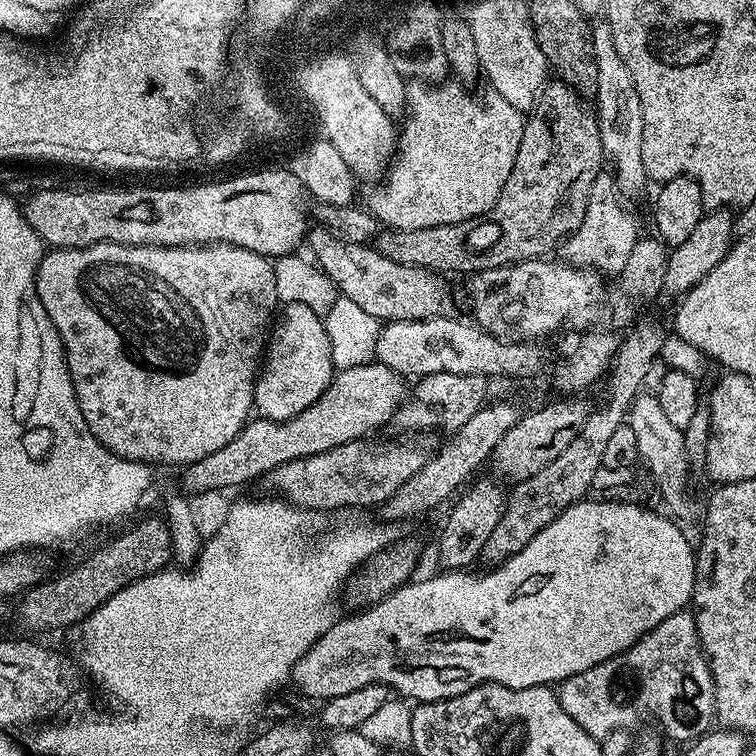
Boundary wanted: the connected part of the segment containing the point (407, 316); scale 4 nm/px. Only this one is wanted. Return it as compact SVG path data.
M322 224L313 225L308 230L307 244L315 265L331 278L337 293L355 302L379 322L426 320L443 317L451 311L445 279L435 271L397 264L381 256L371 245L339 239Z

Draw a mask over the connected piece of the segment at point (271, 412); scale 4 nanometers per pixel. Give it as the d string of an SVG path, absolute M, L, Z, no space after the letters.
M304 304L285 305L271 331L261 371L257 375L255 411L266 420L293 419L319 400L331 383L335 370L323 319Z

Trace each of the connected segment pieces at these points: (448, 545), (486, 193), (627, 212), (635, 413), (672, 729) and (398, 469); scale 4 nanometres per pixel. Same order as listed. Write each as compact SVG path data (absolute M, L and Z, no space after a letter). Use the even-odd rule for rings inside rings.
M473 479L447 509L448 517L445 518L444 529L440 532L441 569L471 569L475 565L472 563L483 557L484 548L490 542L490 534L494 534L494 526L498 526L498 518L502 518L506 503L505 489L500 489L501 485L495 479L492 479L493 481L480 479Z
M444 82L441 84L416 84L407 91L406 115L402 120L404 126L403 128L401 126L398 132L397 149L385 173L384 179L373 187L375 189L367 196L366 201L364 201L365 207L383 225L392 227L394 230L412 230L438 225L464 223L479 219L481 218L480 216L486 216L488 213L491 213L492 208L496 205L497 200L499 200L501 190L506 184L506 179L510 176L510 171L514 168L514 160L516 159L518 147L520 147L520 140L522 140L522 134L526 130L526 124L524 124L524 119L526 118L516 107L511 106L510 102L506 101L506 98L502 98L500 94L491 88L485 89L485 92L480 96L480 101L463 88L465 87L458 82Z
M601 174L590 186L590 198L586 202L586 218L574 234L563 241L562 249L569 261L576 266L590 266L593 272L605 277L615 277L630 259L630 250L634 250L638 239L636 233L636 216L630 209L624 208L625 201L616 191L613 177Z
M641 392L632 400L626 422L635 430L638 450L643 463L646 462L656 480L656 486L662 499L682 500L688 488L688 474L692 472L691 462L685 448L684 431L667 421L659 397L655 394Z
M685 610L670 614L654 630L650 630L634 646L630 646L620 656L610 658L582 674L574 674L559 685L560 705L591 736L603 738L611 732L636 730L647 720L657 720L664 732L672 740L695 742L713 727L716 720L716 687L712 681L712 671L708 657L700 645L700 635L696 629L696 617Z
M365 438L346 442L345 445L335 446L334 449L326 450L325 453L314 454L312 457L300 457L297 460L286 462L284 465L278 466L266 476L268 488L272 491L269 493L287 500L289 504L294 505L296 508L307 508L310 511L326 512L329 514L332 514L339 509L371 510L370 508L374 507L375 504L376 507L383 506L384 503L386 503L406 481L410 478L414 478L414 474L418 474L418 470L422 470L422 466L426 459L426 453L424 453L416 444L371 444L370 441L372 440Z

